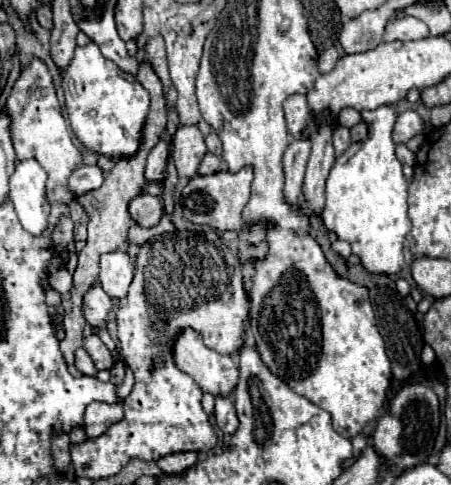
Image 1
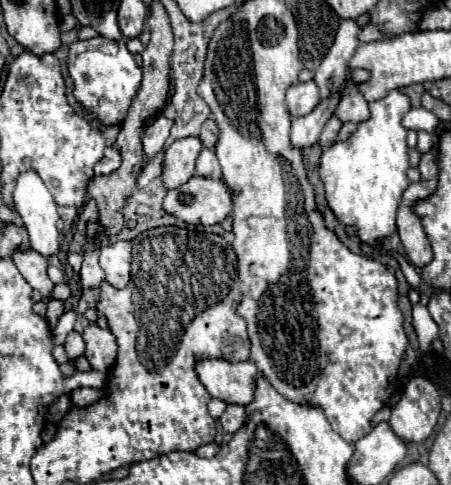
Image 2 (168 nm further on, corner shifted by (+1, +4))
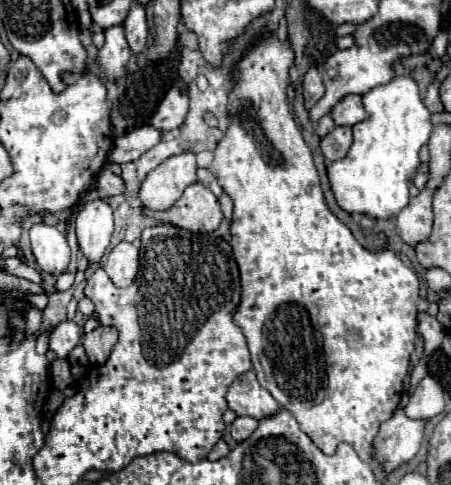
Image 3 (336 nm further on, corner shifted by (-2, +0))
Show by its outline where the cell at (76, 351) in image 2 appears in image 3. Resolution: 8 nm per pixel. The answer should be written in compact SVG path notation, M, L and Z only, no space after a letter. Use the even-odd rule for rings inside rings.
M59 322L51 334L49 334L49 348L57 354L57 358L67 358L67 352L71 352L71 348L75 348L75 344L81 342L81 328L71 322Z

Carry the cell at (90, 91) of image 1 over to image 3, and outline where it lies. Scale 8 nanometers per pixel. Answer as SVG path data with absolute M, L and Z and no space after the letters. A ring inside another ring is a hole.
M111 26L105 30L105 46L99 50L99 64L107 78L119 80L121 76L127 76L127 60L131 56L129 44L123 34L123 26Z

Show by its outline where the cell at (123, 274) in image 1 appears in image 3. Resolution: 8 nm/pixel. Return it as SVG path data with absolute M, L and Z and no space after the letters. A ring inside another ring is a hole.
M119 242L107 258L105 272L117 288L129 286L139 272L139 248L131 242Z

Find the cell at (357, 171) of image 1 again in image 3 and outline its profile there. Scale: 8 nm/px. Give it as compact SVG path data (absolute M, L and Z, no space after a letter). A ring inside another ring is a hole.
M395 76L389 84L377 86L363 94L363 106L369 114L367 120L353 126L353 144L349 154L335 164L329 164L329 182L335 194L337 204L349 214L369 214L373 218L391 218L399 214L409 204L409 186L407 180L415 174L419 166L419 150L431 138L433 124L431 112L425 108L419 96L417 82L411 76Z

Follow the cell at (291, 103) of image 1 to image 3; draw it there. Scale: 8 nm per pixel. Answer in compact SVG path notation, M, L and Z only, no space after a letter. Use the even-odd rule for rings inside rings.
M309 68L305 74L305 80L303 80L303 96L305 96L307 110L311 110L323 94L325 94L325 88L323 88L323 80L321 80L319 72L315 68Z

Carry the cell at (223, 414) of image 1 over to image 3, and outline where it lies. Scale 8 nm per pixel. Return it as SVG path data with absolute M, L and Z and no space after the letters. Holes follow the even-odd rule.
M239 416L239 418L231 424L231 436L233 436L233 440L243 442L245 438L249 438L249 436L255 432L257 424L259 424L259 422L257 422L255 418L249 418L249 416Z

